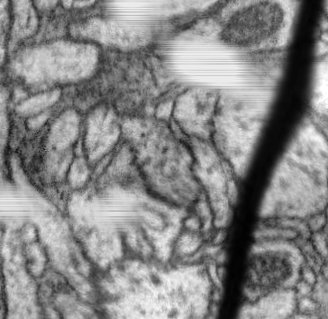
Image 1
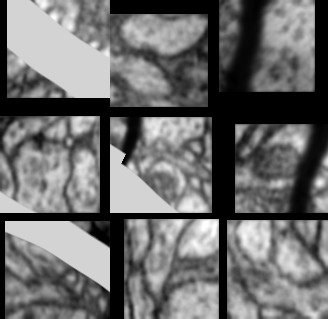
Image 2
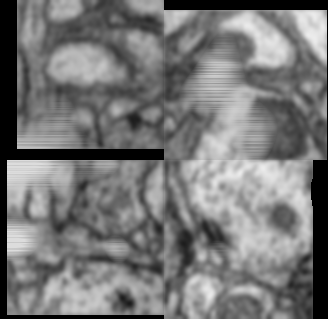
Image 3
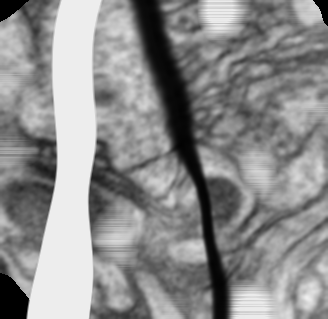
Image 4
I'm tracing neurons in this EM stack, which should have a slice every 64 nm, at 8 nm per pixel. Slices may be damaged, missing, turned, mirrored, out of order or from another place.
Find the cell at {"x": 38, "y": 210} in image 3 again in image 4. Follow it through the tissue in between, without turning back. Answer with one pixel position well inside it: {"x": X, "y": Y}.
{"x": 302, "y": 181}

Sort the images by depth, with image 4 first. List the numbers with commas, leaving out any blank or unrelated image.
4, 1, 2, 3

